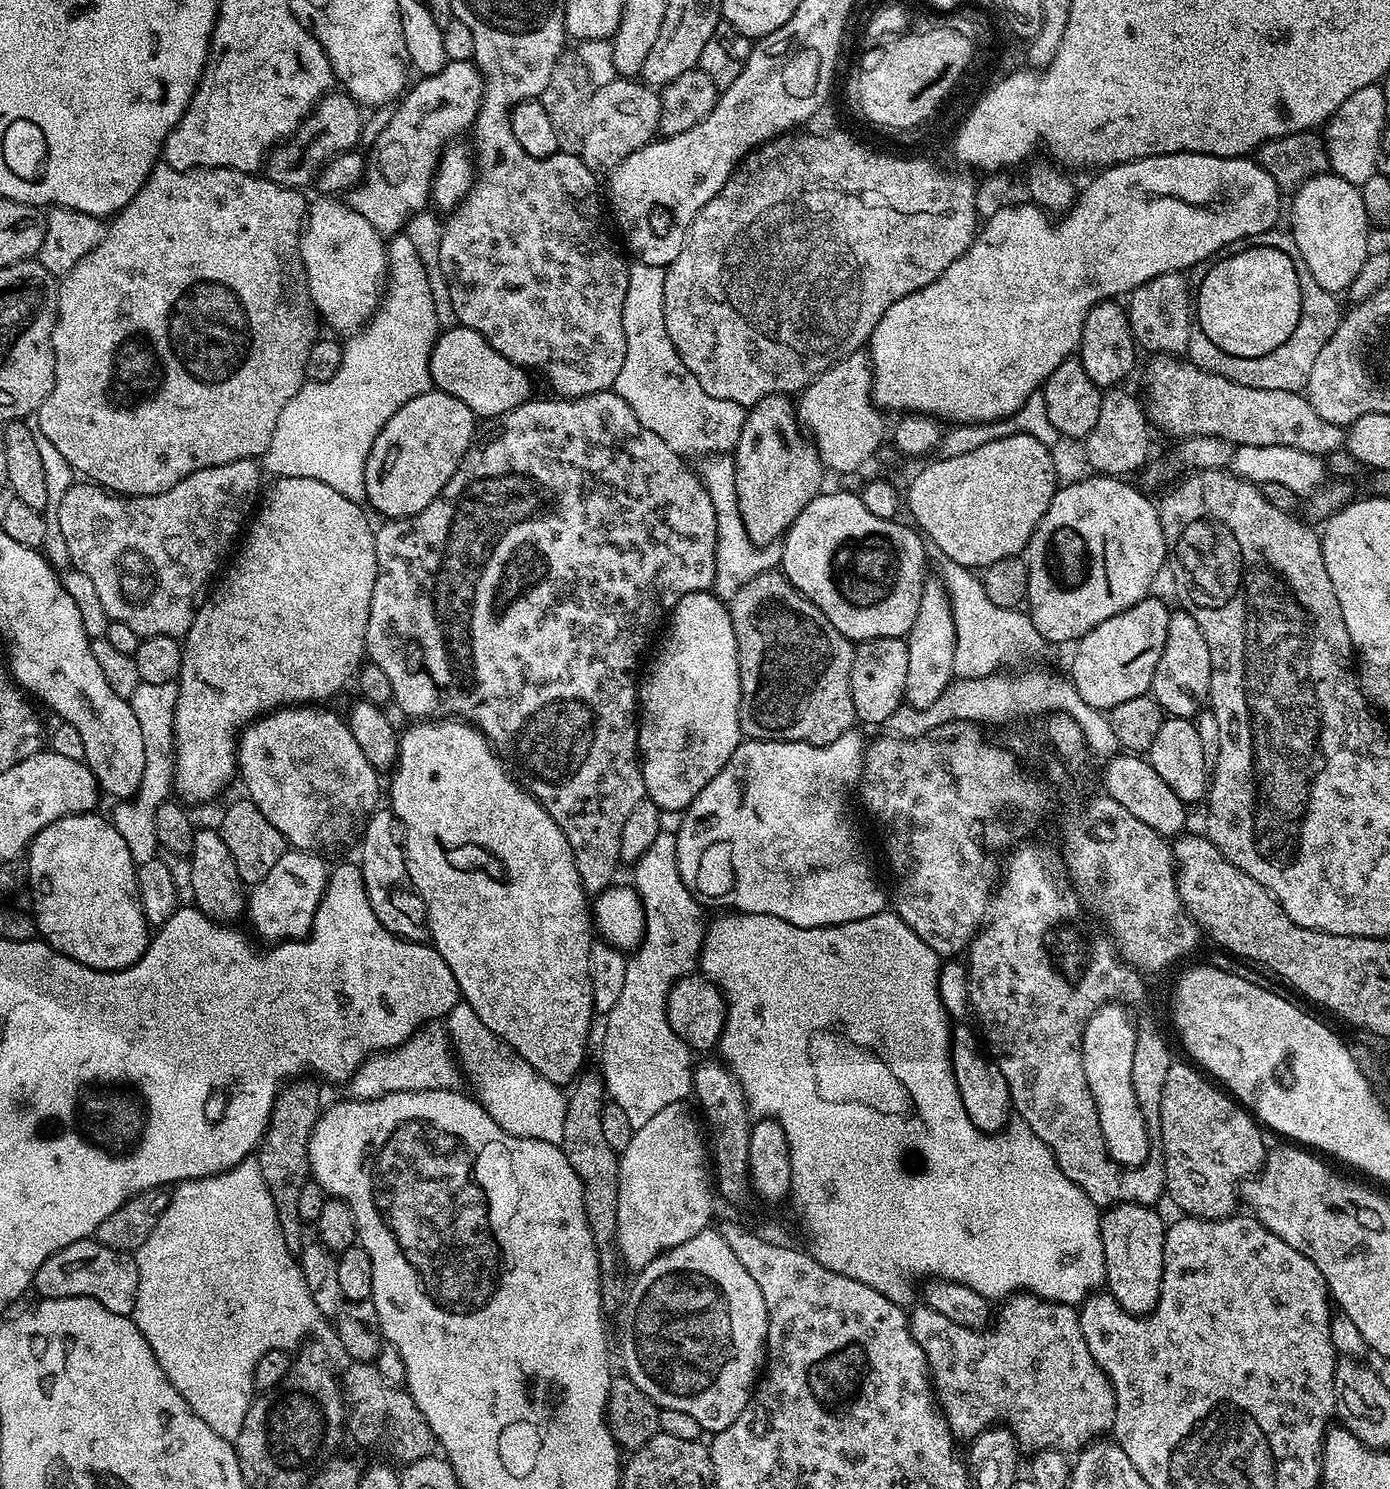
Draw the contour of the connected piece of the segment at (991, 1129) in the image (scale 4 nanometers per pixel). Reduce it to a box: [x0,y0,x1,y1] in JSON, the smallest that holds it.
[951,1024,1010,1134]

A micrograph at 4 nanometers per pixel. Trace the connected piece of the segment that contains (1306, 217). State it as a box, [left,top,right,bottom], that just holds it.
[1291,170,1370,294]

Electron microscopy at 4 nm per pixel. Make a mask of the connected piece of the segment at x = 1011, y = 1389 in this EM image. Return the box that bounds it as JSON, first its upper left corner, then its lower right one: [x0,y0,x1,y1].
[908,1292,1116,1454]

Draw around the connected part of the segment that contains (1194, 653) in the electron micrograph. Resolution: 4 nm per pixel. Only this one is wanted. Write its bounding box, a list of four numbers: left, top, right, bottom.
[1150,611,1211,717]

